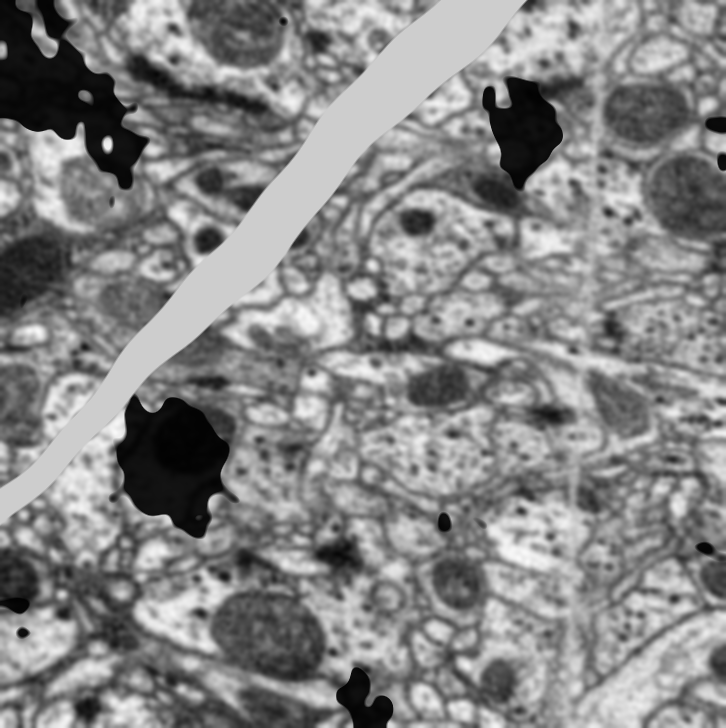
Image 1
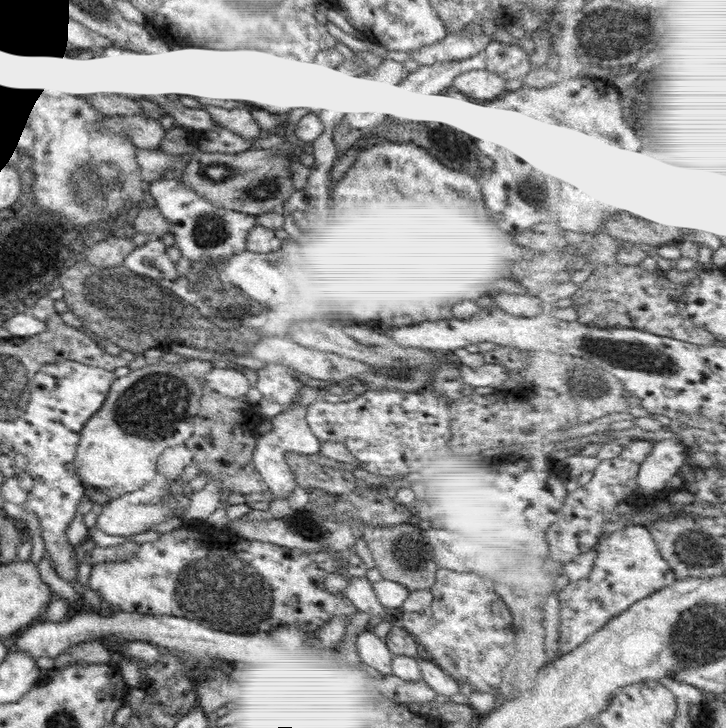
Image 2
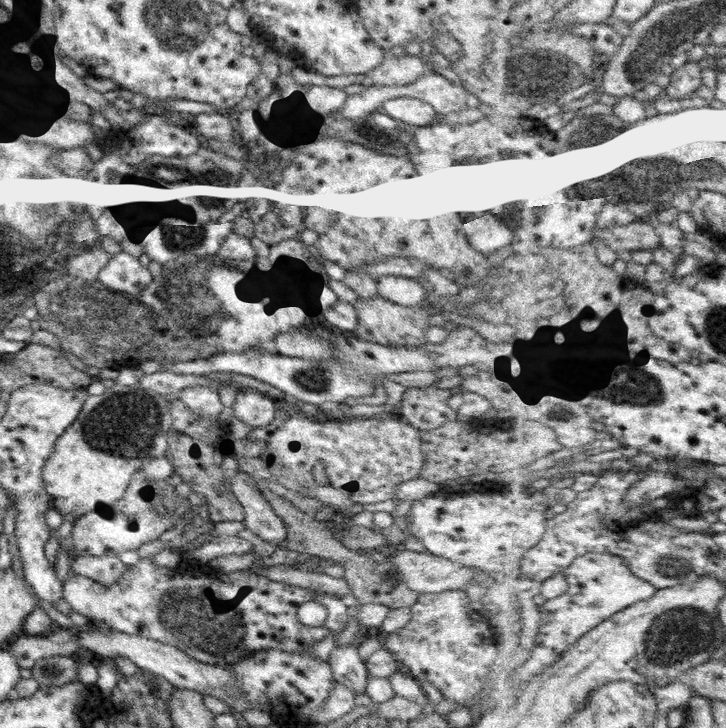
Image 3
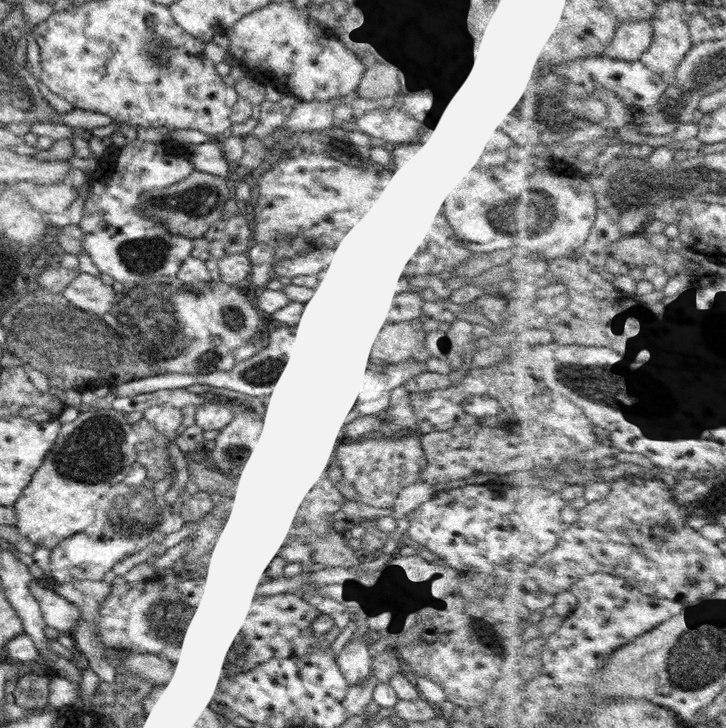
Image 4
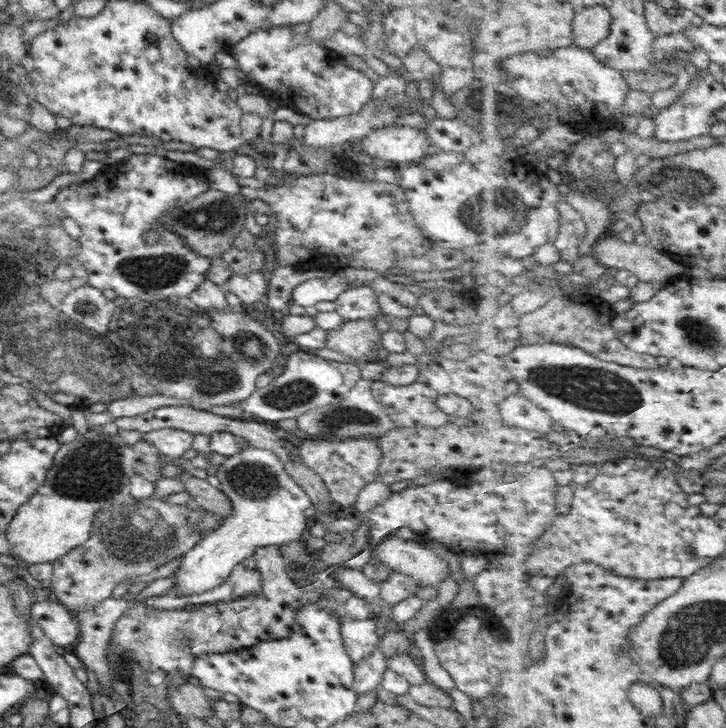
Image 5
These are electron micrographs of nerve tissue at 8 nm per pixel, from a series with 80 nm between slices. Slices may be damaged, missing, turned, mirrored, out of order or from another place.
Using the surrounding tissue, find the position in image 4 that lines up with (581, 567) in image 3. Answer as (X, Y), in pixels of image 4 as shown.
(594, 580)

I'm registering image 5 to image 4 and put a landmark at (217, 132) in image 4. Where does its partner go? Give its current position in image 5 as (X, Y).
(226, 152)

